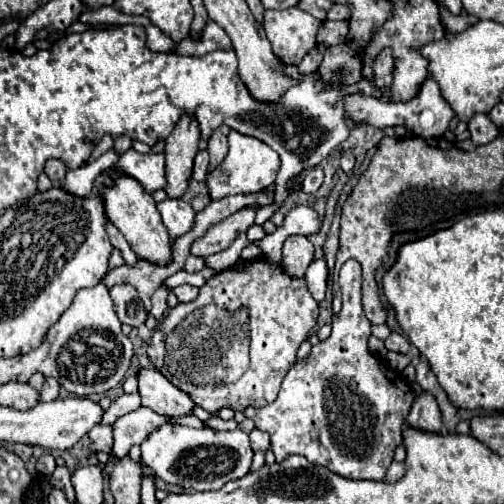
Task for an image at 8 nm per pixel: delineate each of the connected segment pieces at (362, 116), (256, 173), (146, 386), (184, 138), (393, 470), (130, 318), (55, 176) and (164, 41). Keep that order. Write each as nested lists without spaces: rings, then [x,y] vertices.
[[[429,77],[419,93],[405,103],[383,103],[373,95],[363,95],[363,93],[351,93],[343,97],[343,109],[345,109],[345,119],[351,119],[353,123],[365,123],[377,129],[385,129],[385,127],[395,127],[395,125],[405,125],[409,127],[417,137],[441,137],[447,127],[449,121],[455,117],[455,111],[451,109],[451,105],[445,101],[445,97],[441,95],[441,89],[437,85],[437,81],[433,77]]]
[[[231,131],[229,133],[229,151],[223,159],[223,163],[219,167],[215,167],[213,171],[209,171],[209,177],[205,179],[207,183],[207,191],[211,201],[223,199],[227,195],[247,195],[247,193],[259,193],[265,187],[275,183],[279,171],[279,155],[265,145],[263,141],[243,135],[239,131]]]
[[[141,367],[137,371],[141,405],[153,409],[159,415],[189,415],[195,407],[191,397],[177,389],[157,369]]]
[[[183,115],[171,135],[165,139],[165,157],[167,157],[167,195],[169,197],[183,197],[189,185],[193,159],[197,155],[197,143],[201,139],[199,123],[195,117]]]
[[[393,461],[391,467],[387,469],[387,477],[385,477],[385,479],[387,479],[389,483],[395,483],[395,481],[399,481],[403,475],[405,475],[405,465],[399,463],[399,461]]]
[[[115,285],[111,287],[111,299],[115,305],[115,313],[121,323],[127,323],[131,327],[139,327],[147,319],[147,311],[143,307],[143,301],[139,299],[139,293],[131,285]]]
[[[47,159],[45,163],[45,173],[49,175],[49,179],[55,183],[55,185],[61,185],[63,183],[63,177],[67,173],[67,167],[63,161],[59,159]]]
[[[147,25],[145,27],[145,33],[147,33],[147,47],[155,53],[171,53],[175,51],[175,43],[163,35],[155,25]]]

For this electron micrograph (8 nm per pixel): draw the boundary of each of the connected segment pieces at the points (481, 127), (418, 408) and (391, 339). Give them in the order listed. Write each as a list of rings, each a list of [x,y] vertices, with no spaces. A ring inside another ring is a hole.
[[[477,113],[477,115],[469,121],[469,131],[471,131],[471,143],[473,143],[475,147],[487,145],[487,143],[491,143],[491,141],[499,135],[497,127],[493,125],[493,121],[491,121],[485,113]]]
[[[423,391],[421,395],[417,395],[417,399],[411,407],[411,413],[407,417],[407,425],[423,429],[423,431],[433,431],[433,433],[441,431],[441,427],[443,427],[441,411],[439,411],[437,399],[429,391]]]
[[[391,331],[391,335],[385,339],[385,347],[391,349],[391,351],[399,351],[399,353],[409,353],[411,351],[409,341],[397,331]]]

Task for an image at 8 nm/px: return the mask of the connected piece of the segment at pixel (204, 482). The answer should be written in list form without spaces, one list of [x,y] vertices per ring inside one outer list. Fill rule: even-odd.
[[[161,425],[141,443],[141,459],[165,483],[183,487],[185,491],[217,491],[227,481],[235,481],[249,473],[253,451],[249,435],[241,429],[215,431],[209,427],[193,429],[181,425]],[[193,451],[193,453],[187,453]]]

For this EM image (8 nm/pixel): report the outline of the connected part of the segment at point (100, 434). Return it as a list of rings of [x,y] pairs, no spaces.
[[[97,425],[95,429],[89,431],[89,447],[91,451],[105,451],[109,453],[111,447],[113,447],[113,433],[111,433],[111,427],[109,425]]]

